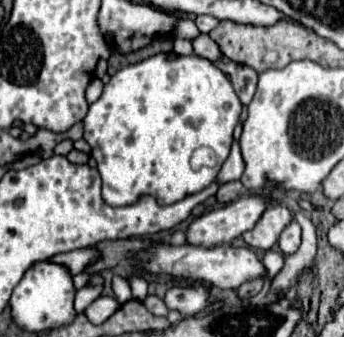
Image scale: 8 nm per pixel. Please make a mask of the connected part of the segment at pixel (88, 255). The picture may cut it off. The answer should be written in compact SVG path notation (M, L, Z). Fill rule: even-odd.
M86 247L86 249L68 251L68 253L58 253L58 255L54 255L48 261L58 263L58 265L64 265L72 275L76 275L76 273L82 273L82 269L86 265L90 265L92 261L96 261L96 259L98 259L98 251L92 249L92 247Z

